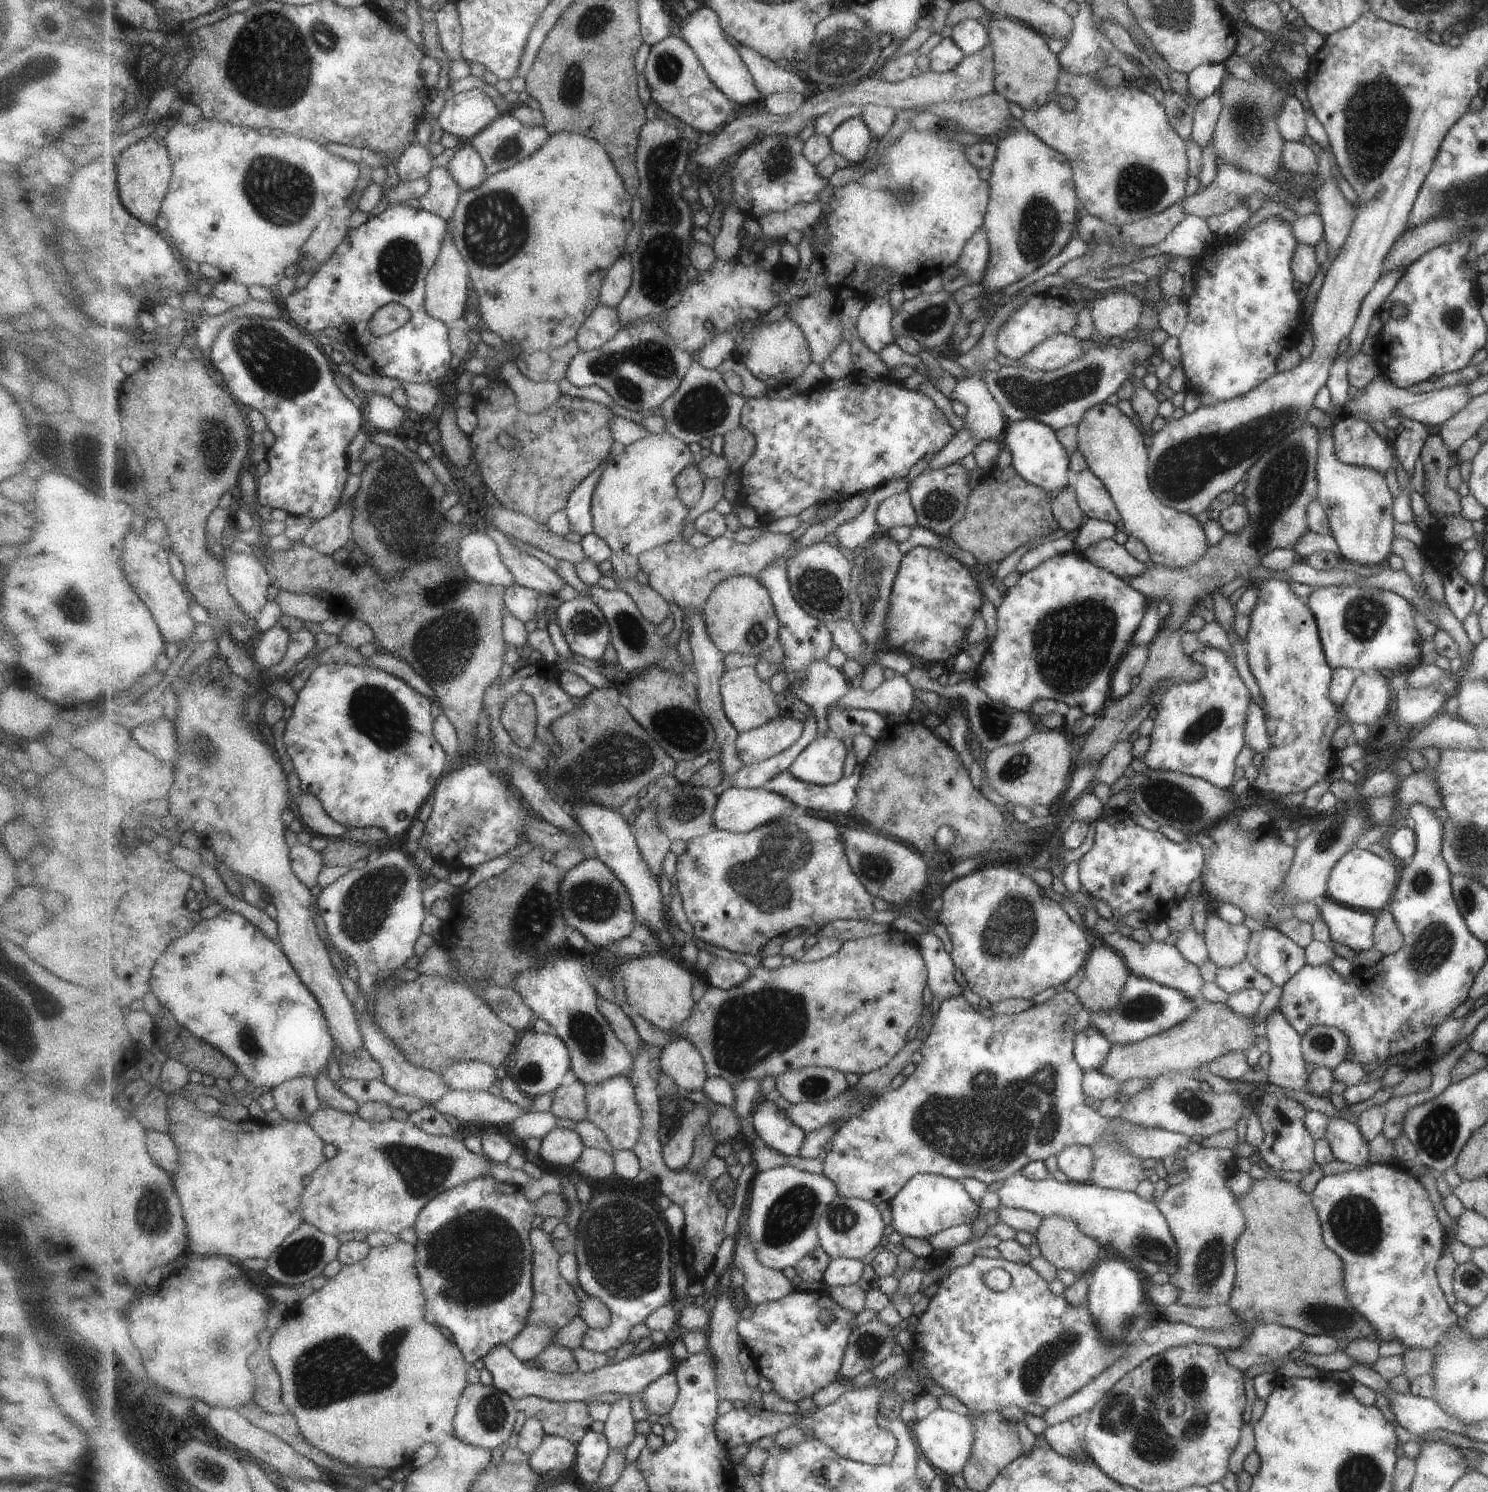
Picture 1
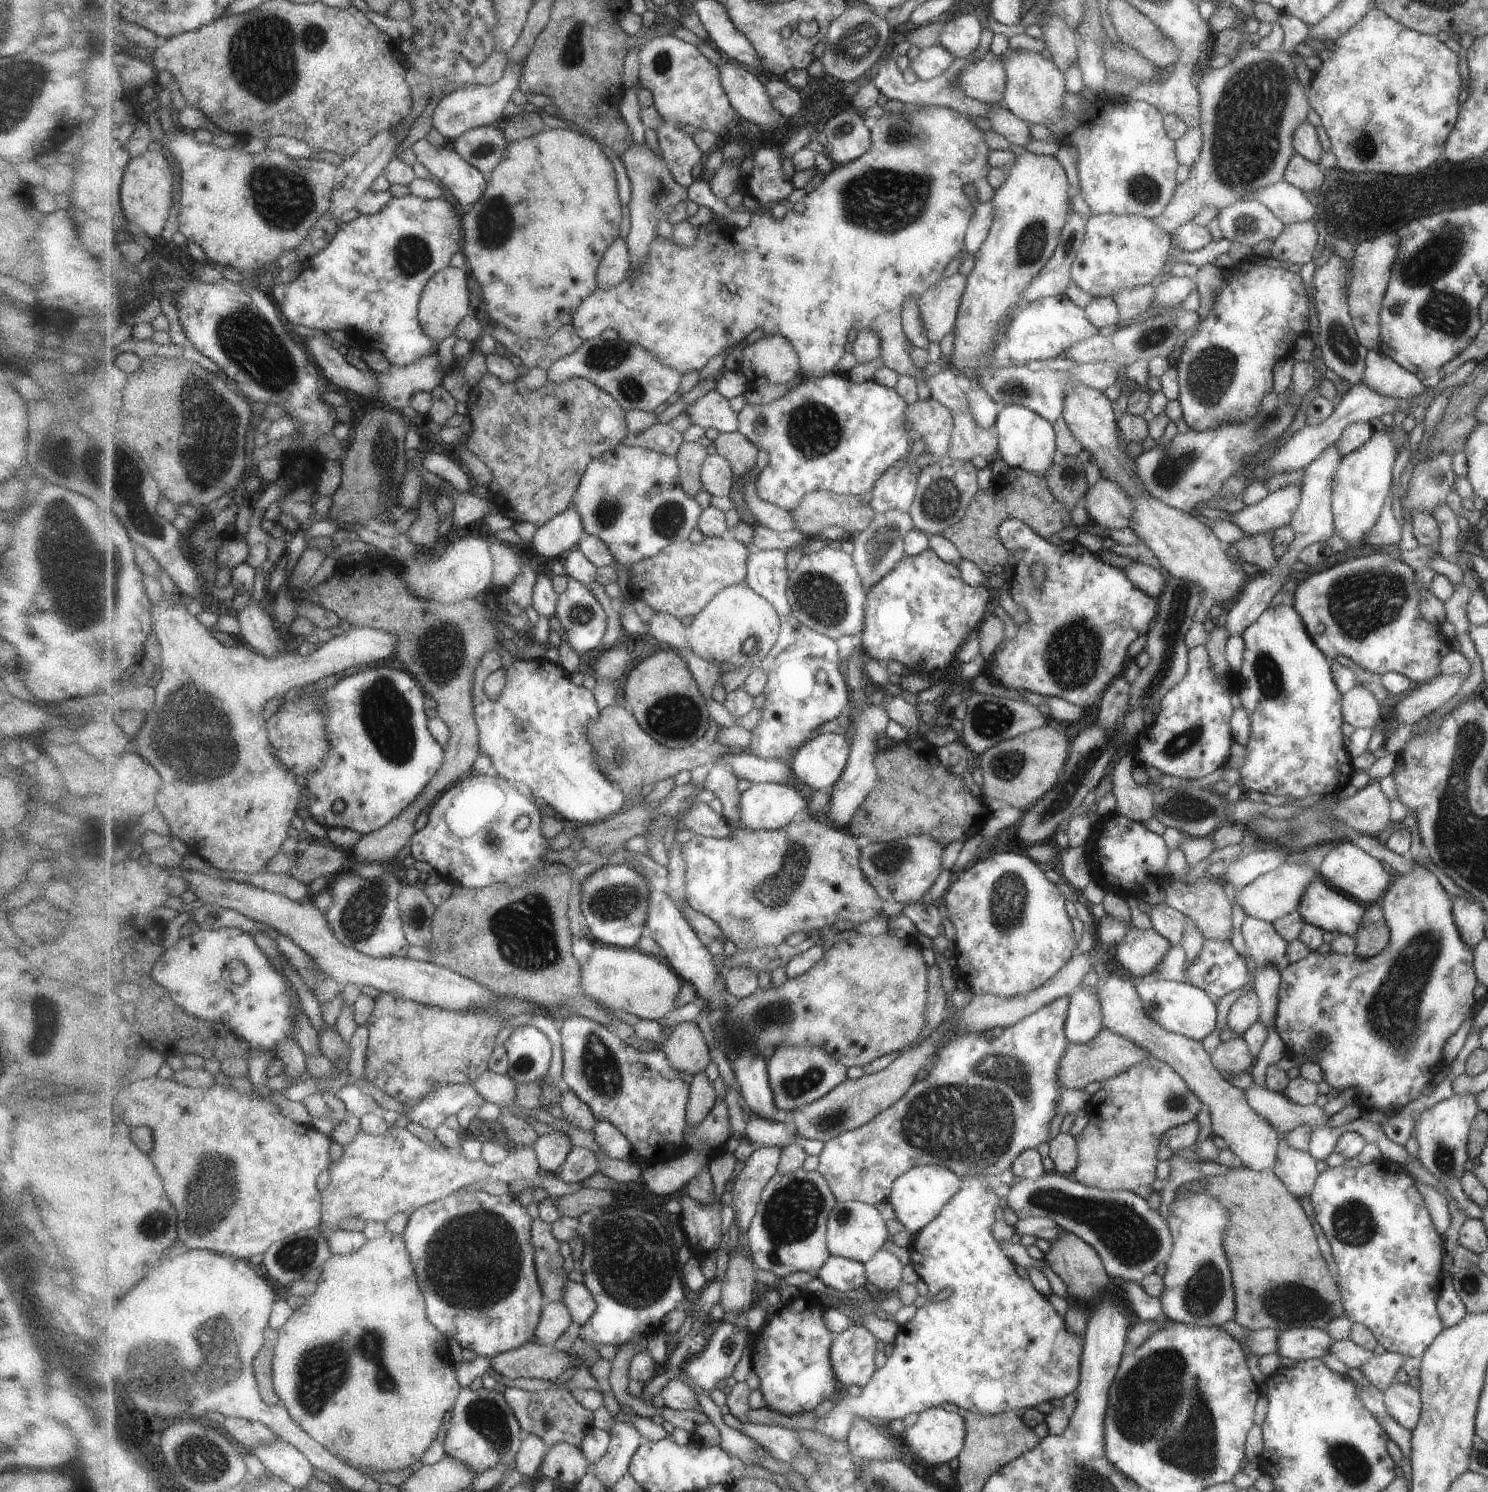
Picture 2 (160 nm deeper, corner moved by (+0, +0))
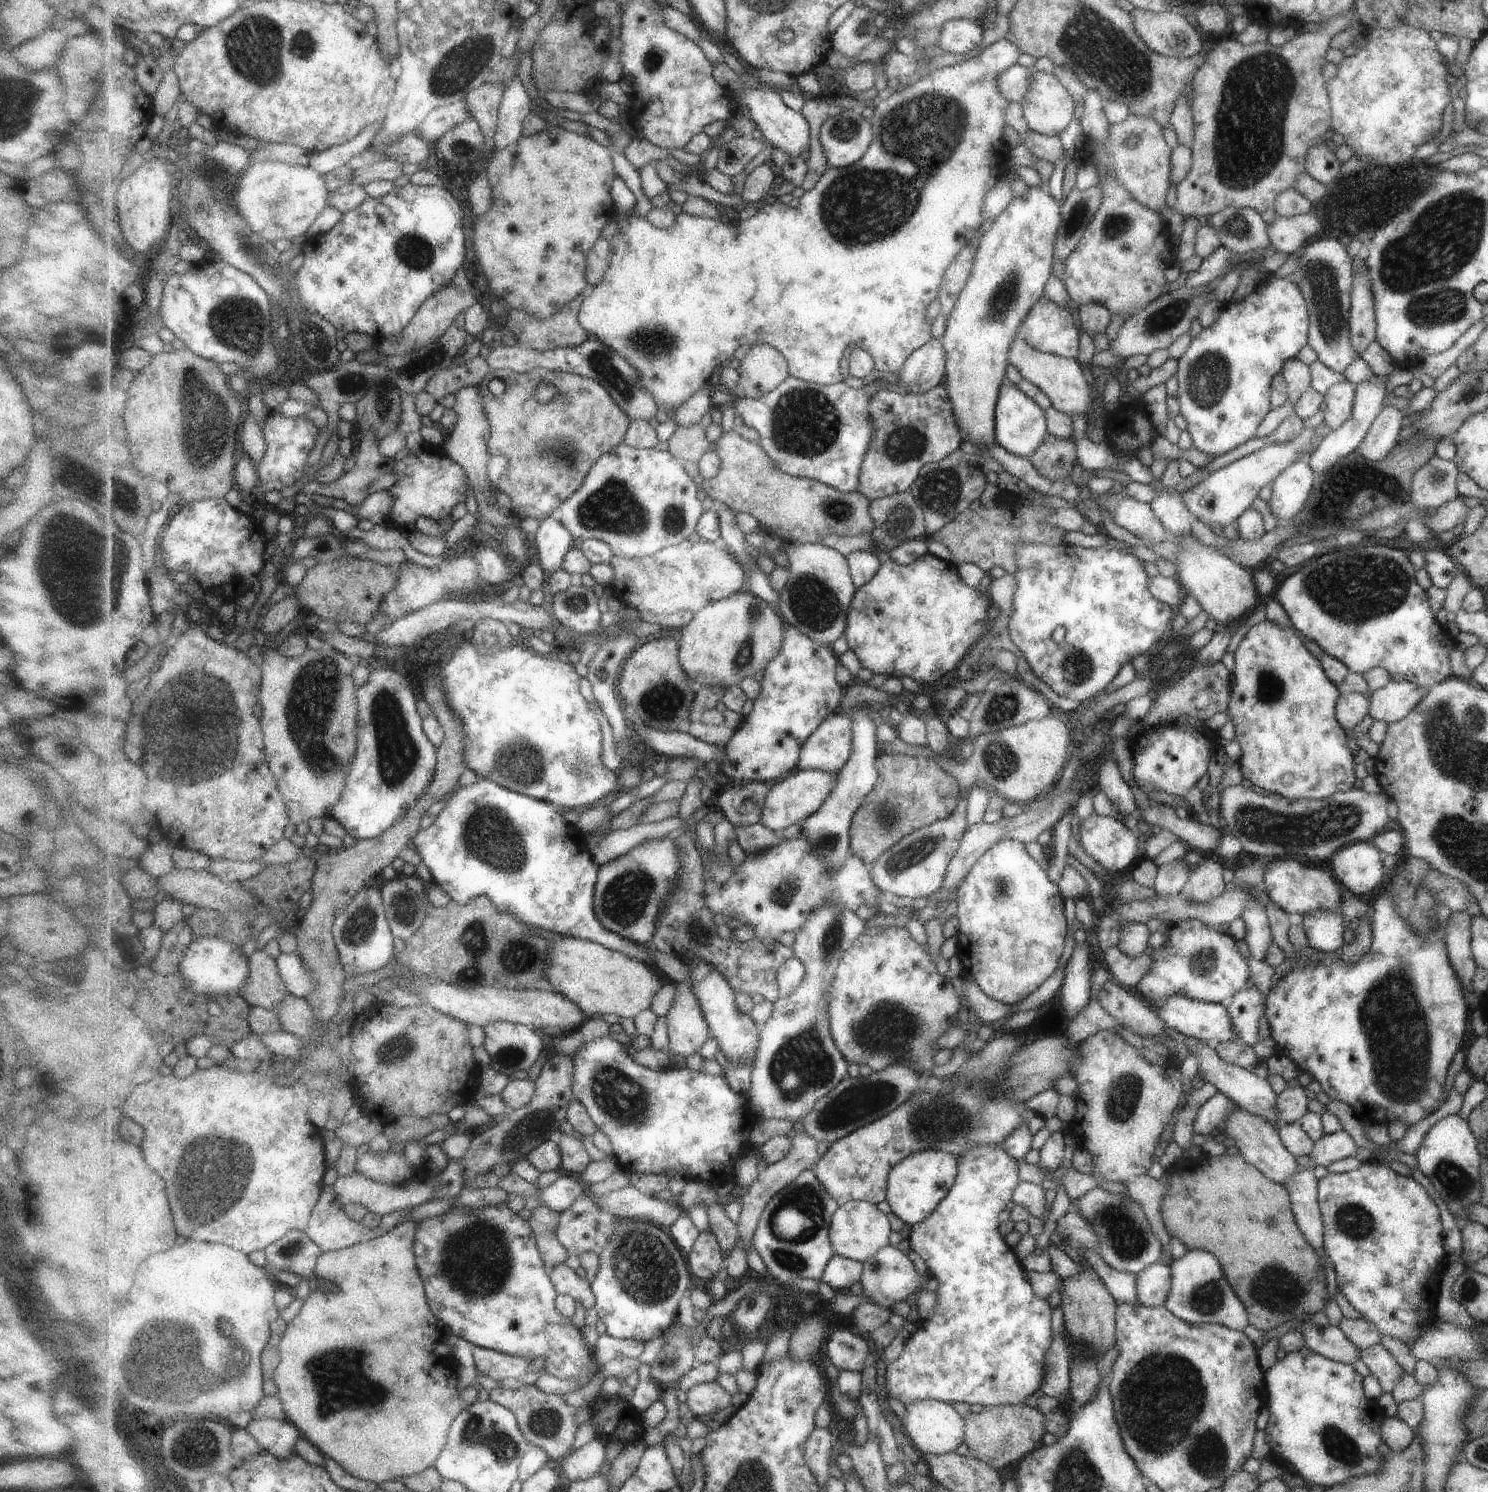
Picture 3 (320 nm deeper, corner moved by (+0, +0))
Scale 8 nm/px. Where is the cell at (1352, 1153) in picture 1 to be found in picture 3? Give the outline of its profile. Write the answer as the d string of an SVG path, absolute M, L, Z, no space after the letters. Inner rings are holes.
M1205 1041L1196 1043L1192 1047L1189 1047L1188 1050L1197 1058L1199 1077L1204 1082L1212 1084L1217 1089L1217 1092L1220 1092L1225 1098L1233 1101L1239 1109L1257 1115L1265 1121L1268 1120L1274 1126L1279 1126L1279 1120L1274 1107L1276 1094L1270 1089L1266 1078L1257 1077L1252 1070L1223 1062L1217 1056L1211 1043L1205 1044Z

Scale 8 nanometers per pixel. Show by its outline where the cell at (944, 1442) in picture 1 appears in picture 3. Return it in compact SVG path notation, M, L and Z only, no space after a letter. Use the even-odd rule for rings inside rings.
M927 1399L905 1406L907 1414L901 1422L905 1435L923 1459L925 1454L945 1454L957 1450L964 1443L966 1419L953 1408L953 1404Z

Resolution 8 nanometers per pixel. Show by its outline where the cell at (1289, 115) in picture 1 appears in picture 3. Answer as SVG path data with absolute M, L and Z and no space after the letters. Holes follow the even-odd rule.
M1325 144L1312 147L1305 157L1304 171L1324 185L1336 178L1339 167L1340 162Z

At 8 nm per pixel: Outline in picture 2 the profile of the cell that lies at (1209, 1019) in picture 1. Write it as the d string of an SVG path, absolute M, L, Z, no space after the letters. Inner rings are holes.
M1101 1026L1093 1039L1081 1044L1068 1043L1059 1061L1056 1079L1061 1089L1083 1089L1090 1082L1099 1082L1126 1071L1147 1057L1151 1056L1146 1050Z

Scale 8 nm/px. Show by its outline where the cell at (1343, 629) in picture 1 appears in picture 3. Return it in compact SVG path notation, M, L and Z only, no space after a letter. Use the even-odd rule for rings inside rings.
M1343 546L1321 553L1299 565L1297 570L1284 578L1270 593L1289 618L1292 628L1305 639L1340 660L1349 673L1365 672L1371 667L1381 667L1390 680L1409 681L1414 685L1430 688L1451 676L1449 652L1455 648L1453 637L1446 636L1444 626L1437 624L1434 612L1427 603L1426 592L1415 582L1413 566L1407 551L1387 546Z

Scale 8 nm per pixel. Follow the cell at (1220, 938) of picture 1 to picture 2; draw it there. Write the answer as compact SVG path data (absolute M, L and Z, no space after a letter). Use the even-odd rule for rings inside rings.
M1217 879L1197 882L1197 884L1173 882L1164 886L1164 895L1163 903L1190 918L1203 940L1230 943L1232 932L1231 905L1223 893L1223 886L1217 882Z

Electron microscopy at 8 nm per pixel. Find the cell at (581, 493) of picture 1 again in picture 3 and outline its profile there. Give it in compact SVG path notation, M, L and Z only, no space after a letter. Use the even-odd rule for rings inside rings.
M543 519L534 534L537 559L542 566L546 580L562 568L565 555L571 550L569 544L573 535L556 519Z

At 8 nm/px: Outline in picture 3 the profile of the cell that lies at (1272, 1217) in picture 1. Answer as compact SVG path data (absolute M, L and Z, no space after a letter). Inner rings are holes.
M1203 1153L1197 1158L1197 1162L1177 1162L1173 1164L1173 1166L1170 1166L1164 1173L1160 1174L1161 1178L1163 1178L1163 1176L1166 1179L1166 1187L1165 1194L1161 1197L1160 1217L1169 1238L1175 1236L1185 1248L1199 1249L1211 1253L1217 1259L1223 1276L1227 1279L1234 1295L1237 1296L1244 1306L1248 1324L1252 1324L1255 1328L1266 1331L1291 1320L1298 1320L1301 1322L1308 1314L1323 1310L1325 1302L1331 1300L1331 1297L1325 1290L1326 1281L1323 1275L1323 1263L1315 1250L1309 1246L1309 1243L1304 1239L1301 1232L1299 1232L1295 1224L1293 1213L1291 1212L1287 1191L1282 1184L1269 1180L1254 1166L1247 1164L1241 1158L1241 1155L1230 1155L1227 1153L1218 1156L1211 1156Z

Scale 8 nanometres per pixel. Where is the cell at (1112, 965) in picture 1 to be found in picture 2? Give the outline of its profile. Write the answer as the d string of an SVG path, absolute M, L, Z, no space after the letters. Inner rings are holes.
M1109 975L1101 988L1092 990L1100 1006L1101 1026L1118 1034L1139 1048L1146 1050L1151 1057L1168 1064L1194 1092L1201 1107L1209 1114L1211 1134L1221 1137L1226 1147L1240 1160L1243 1167L1254 1171L1267 1171L1274 1165L1280 1134L1262 1119L1244 1099L1242 1090L1230 1086L1212 1067L1210 1056L1205 1053L1201 1041L1183 1035L1167 1032L1159 1028L1145 1014L1143 1003L1131 982L1121 976Z

